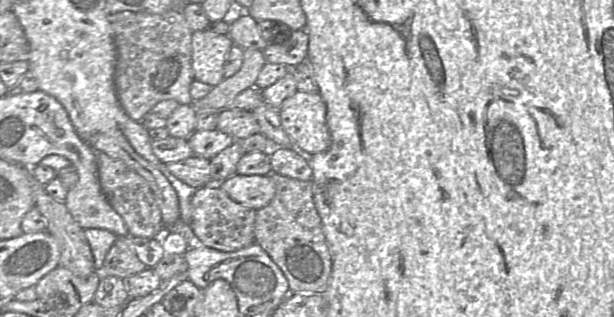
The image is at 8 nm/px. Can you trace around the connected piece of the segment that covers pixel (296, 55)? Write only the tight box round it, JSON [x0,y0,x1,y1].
[262,30,309,68]

